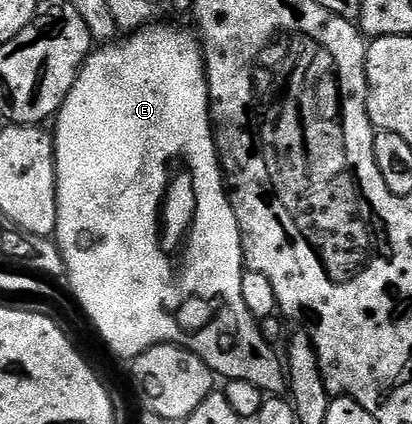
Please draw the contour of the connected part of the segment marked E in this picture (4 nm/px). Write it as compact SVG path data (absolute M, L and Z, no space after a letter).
M149 24L143 26L142 29L133 33L127 33L125 36L119 37L117 40L109 44L102 44L91 53L86 59L86 64L82 71L79 72L77 80L72 84L72 92L68 92L68 96L64 100L62 109L56 115L56 121L52 126L54 136L54 163L56 164L56 204L58 205L58 215L56 216L56 228L53 237L56 239L62 259L66 265L65 278L71 282L74 292L78 293L78 298L82 298L85 310L90 310L94 322L98 322L100 333L106 334L109 342L114 342L114 350L122 350L122 354L135 354L138 358L144 351L153 346L159 346L161 342L172 342L176 346L182 346L186 350L198 354L208 364L208 368L214 371L215 375L221 376L223 379L229 380L248 380L248 384L256 384L256 388L260 388L267 395L278 396L287 389L288 378L284 373L284 362L278 359L278 354L273 345L264 340L262 335L262 327L248 312L248 304L244 304L244 296L240 289L240 280L244 273L244 259L242 257L242 233L238 227L236 220L236 212L232 212L232 204L230 203L230 195L227 191L225 181L222 176L222 164L218 161L218 145L214 142L214 128L210 121L210 93L208 92L208 84L206 83L206 61L202 58L202 43L197 37L194 38L186 30L181 30L178 26L156 26L157 24Z

